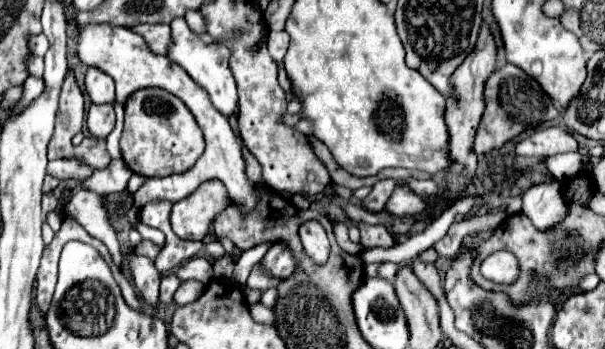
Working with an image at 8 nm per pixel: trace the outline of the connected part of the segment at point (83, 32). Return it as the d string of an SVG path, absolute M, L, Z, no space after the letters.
M76 24L78 34L76 34L76 44L78 44L78 58L82 64L86 64L88 68L98 68L102 72L106 72L108 76L114 78L116 82L116 100L124 104L124 100L140 88L148 88L148 86L158 86L164 88L168 92L172 92L174 96L178 96L194 114L198 126L204 132L204 140L206 140L206 150L204 154L198 158L198 162L194 164L194 168L190 168L184 174L174 174L174 176L166 176L166 178L154 178L154 180L146 180L144 186L134 192L134 204L136 206L144 206L146 202L152 200L170 200L170 202L178 202L182 198L186 198L196 186L200 186L204 180L210 178L218 178L224 182L226 190L228 190L229 198L232 198L236 204L240 204L242 210L250 210L260 202L260 192L250 184L250 180L246 178L246 164L240 152L240 142L236 138L236 134L232 132L228 118L224 114L218 114L218 110L212 106L208 92L198 86L178 64L170 62L166 56L160 54L152 54L144 42L142 36L134 34L130 28L124 26L112 26L112 24L86 24L80 26Z

